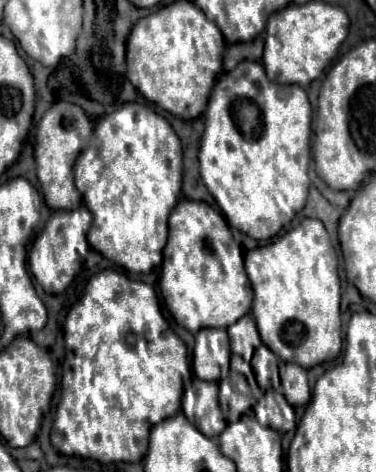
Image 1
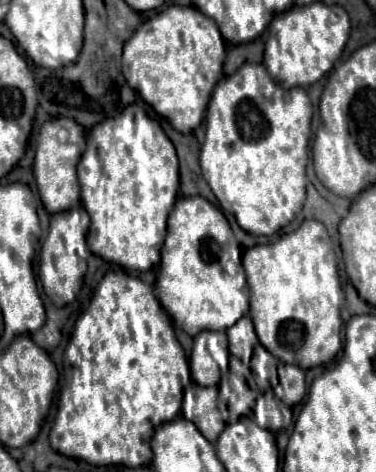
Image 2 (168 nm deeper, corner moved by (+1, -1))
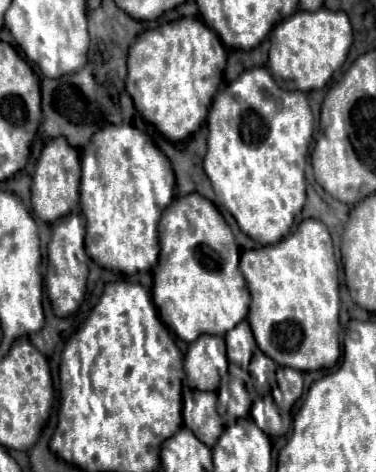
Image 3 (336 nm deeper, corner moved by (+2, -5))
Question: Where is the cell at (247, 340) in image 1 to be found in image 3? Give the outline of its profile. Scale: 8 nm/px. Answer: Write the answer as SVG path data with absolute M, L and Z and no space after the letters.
M247 320L239 322L233 330L229 330L229 334L225 334L225 342L227 342L227 358L229 362L247 368L251 354L255 350L255 338L251 334L251 328L247 324Z

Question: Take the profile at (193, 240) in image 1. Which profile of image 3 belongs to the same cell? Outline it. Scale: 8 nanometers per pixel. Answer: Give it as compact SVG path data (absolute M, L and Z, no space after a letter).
M199 192L175 198L159 222L161 254L153 272L153 302L161 320L183 342L193 342L201 334L223 336L249 310L249 290L239 272L239 248L233 232L215 204Z

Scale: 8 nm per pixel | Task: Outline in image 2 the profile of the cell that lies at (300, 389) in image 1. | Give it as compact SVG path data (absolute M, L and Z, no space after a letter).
M278 364L278 376L280 386L284 388L284 404L294 406L300 404L300 400L306 394L306 382L304 382L304 370L294 364Z

